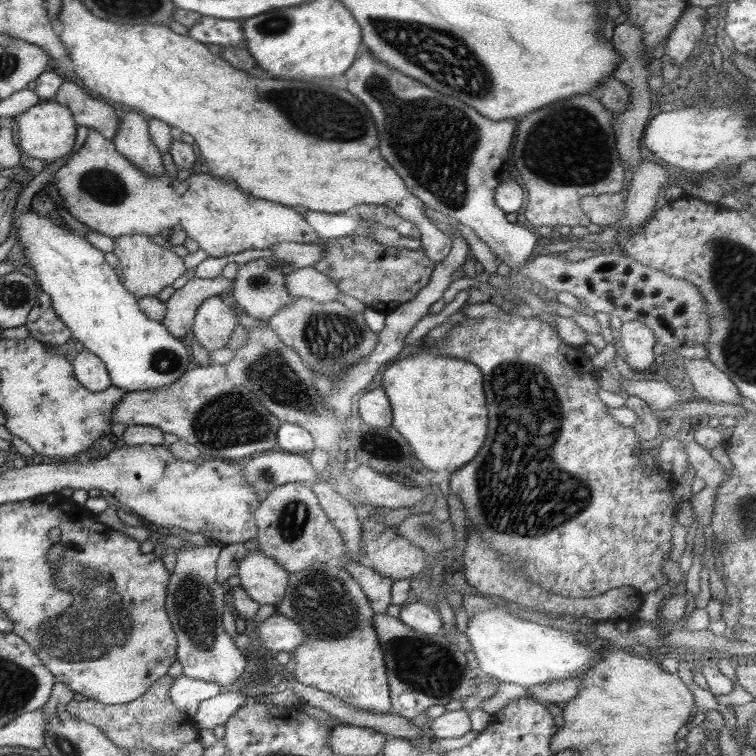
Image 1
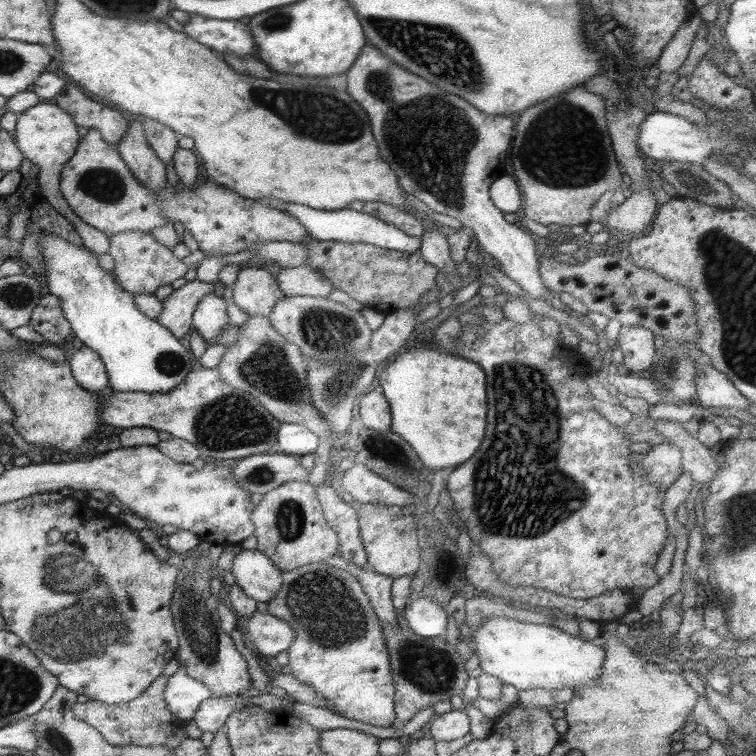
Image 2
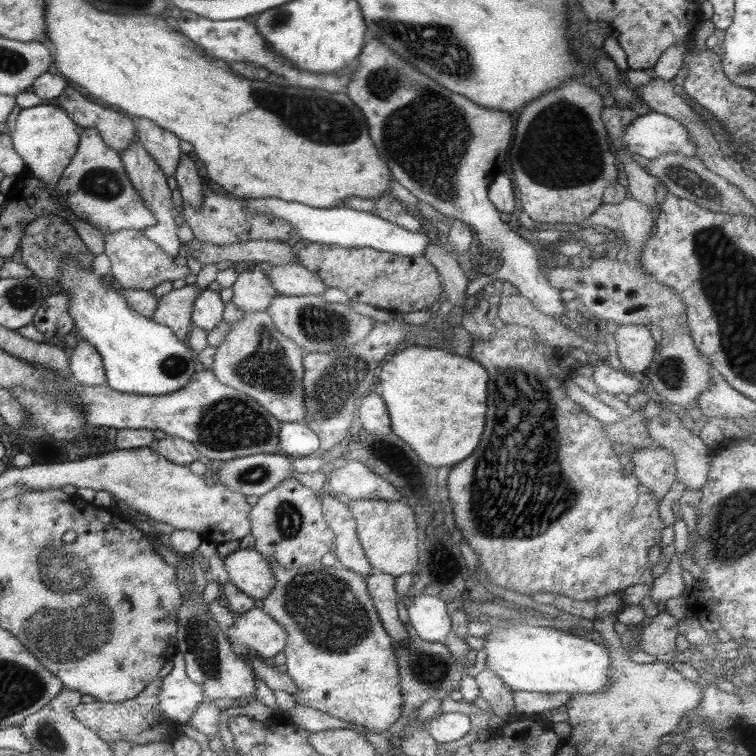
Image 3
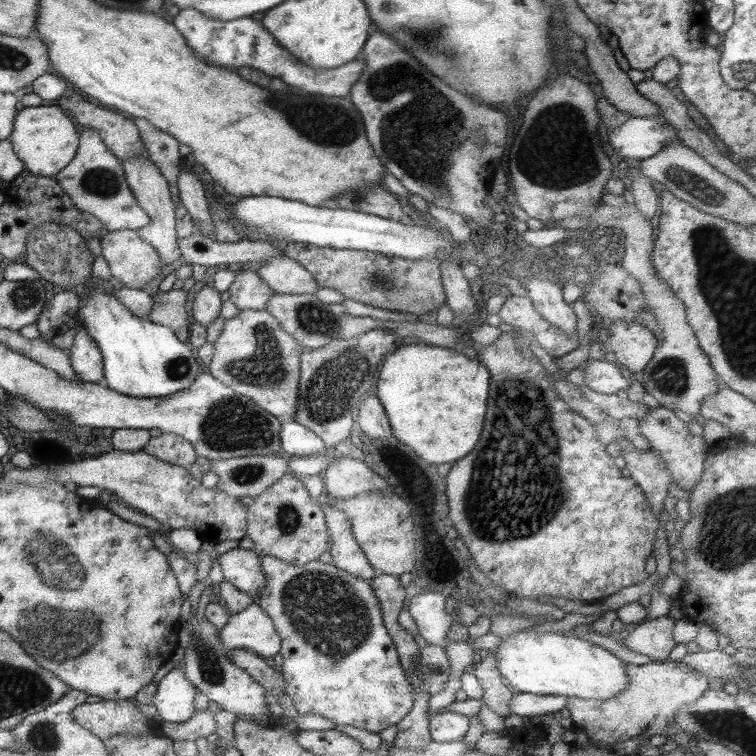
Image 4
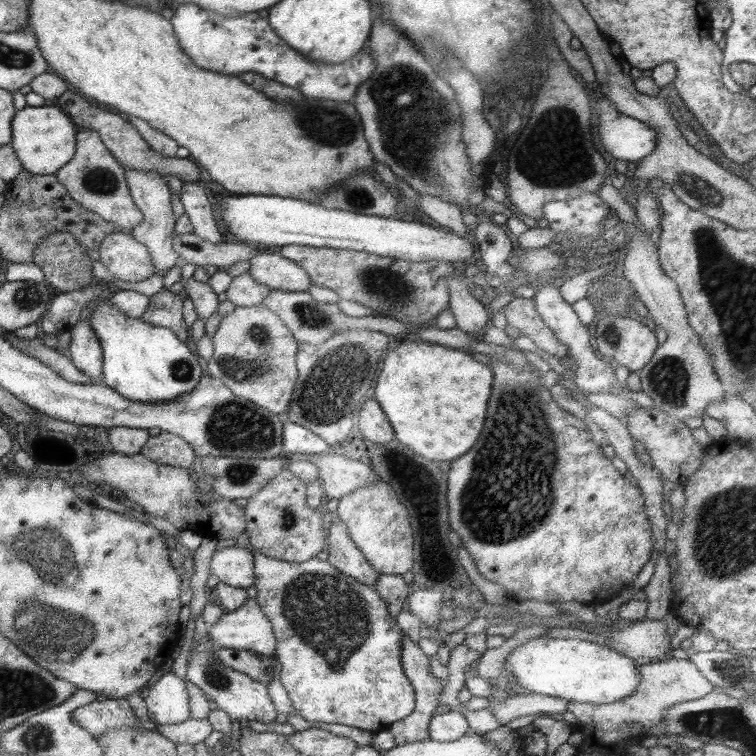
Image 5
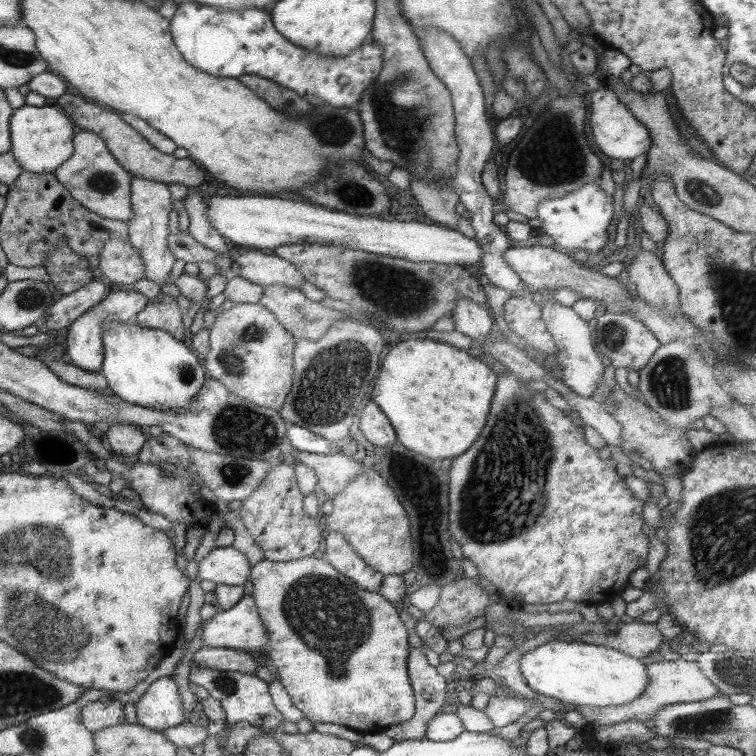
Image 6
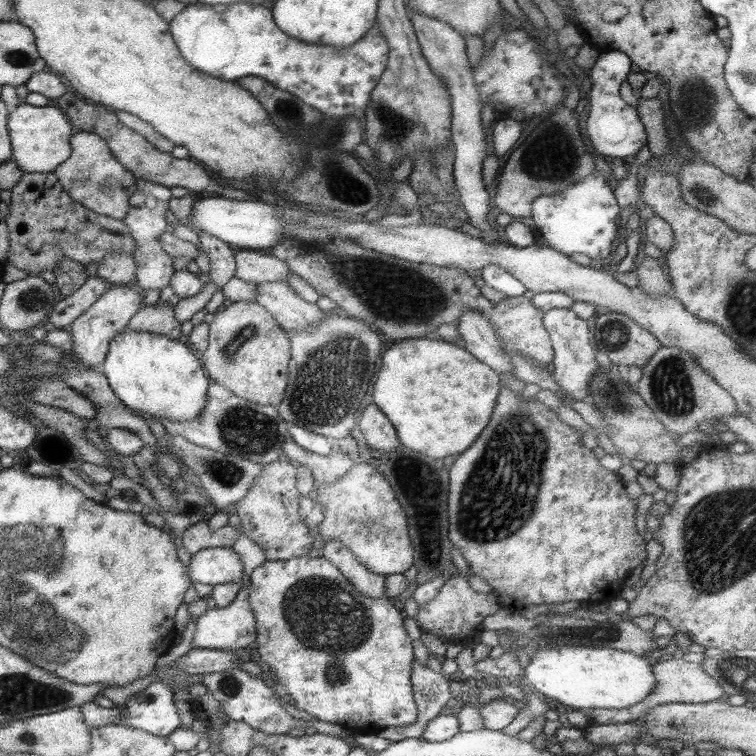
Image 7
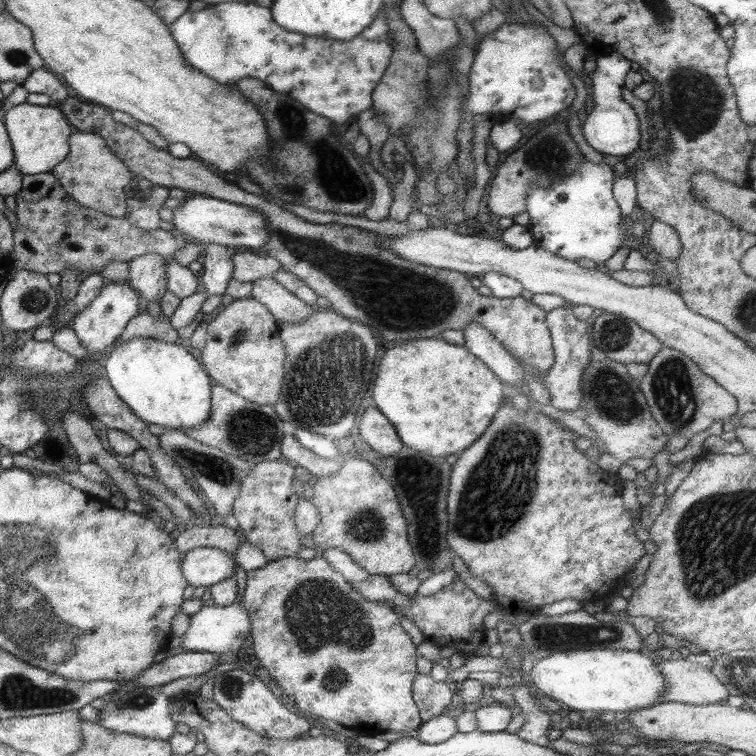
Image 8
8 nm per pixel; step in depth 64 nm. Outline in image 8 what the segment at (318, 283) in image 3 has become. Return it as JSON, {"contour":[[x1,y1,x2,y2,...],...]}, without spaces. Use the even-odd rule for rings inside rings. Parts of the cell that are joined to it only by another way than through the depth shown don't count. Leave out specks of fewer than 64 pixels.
{"contour":[[242,252,233,255,233,278,244,282,256,282,261,278,273,278,274,273,282,270,280,262,271,257,261,257,257,253]]}

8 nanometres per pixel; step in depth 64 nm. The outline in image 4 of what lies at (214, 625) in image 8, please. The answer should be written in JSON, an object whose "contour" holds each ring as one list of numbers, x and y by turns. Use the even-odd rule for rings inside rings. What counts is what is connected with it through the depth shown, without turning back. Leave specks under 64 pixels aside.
{"contour":[[252,603,248,608,231,615,228,624,219,629,219,637,226,649,242,648,263,658,272,658,280,652,282,641,277,633,273,620,261,609,260,605]]}

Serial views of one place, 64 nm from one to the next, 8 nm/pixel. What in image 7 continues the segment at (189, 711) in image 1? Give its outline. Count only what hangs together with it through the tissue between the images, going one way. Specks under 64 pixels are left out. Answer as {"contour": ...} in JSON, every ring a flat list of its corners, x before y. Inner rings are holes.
{"contour":[[166,681,155,682,128,699,124,705,116,704,118,719,115,725,126,725,126,728,144,730,154,736,169,737,182,726,174,704,175,692,169,684],[123,706,127,708,126,717,122,714]]}

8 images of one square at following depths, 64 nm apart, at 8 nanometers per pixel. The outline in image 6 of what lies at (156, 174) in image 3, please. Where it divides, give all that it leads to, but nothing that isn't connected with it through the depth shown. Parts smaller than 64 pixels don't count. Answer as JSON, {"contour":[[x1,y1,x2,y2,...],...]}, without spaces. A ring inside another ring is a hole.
{"contour":[[131,175,131,206,134,217,127,226,129,232,129,242,134,245,136,252,144,260,145,279,159,284,166,284,170,272,176,263,176,258,168,246,168,236,171,234,168,227,170,226,169,216,171,213,172,198,168,185,163,182,151,181,136,175]]}

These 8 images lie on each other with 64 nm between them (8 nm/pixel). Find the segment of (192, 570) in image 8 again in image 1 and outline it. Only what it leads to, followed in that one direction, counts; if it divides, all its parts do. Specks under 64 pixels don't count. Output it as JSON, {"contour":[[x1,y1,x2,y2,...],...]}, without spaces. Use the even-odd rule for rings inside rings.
{"contour":[[246,551,237,575,254,602,276,606,285,597,291,573,259,551]]}

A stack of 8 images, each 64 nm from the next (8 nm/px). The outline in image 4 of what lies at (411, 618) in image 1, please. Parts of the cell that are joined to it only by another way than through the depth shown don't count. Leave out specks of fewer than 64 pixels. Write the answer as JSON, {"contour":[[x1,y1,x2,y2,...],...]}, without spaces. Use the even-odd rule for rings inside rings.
{"contour":[[426,592,412,598,409,612,418,627,420,636,427,644,435,644,446,649,447,634,454,615,449,611,449,598,444,594]]}

